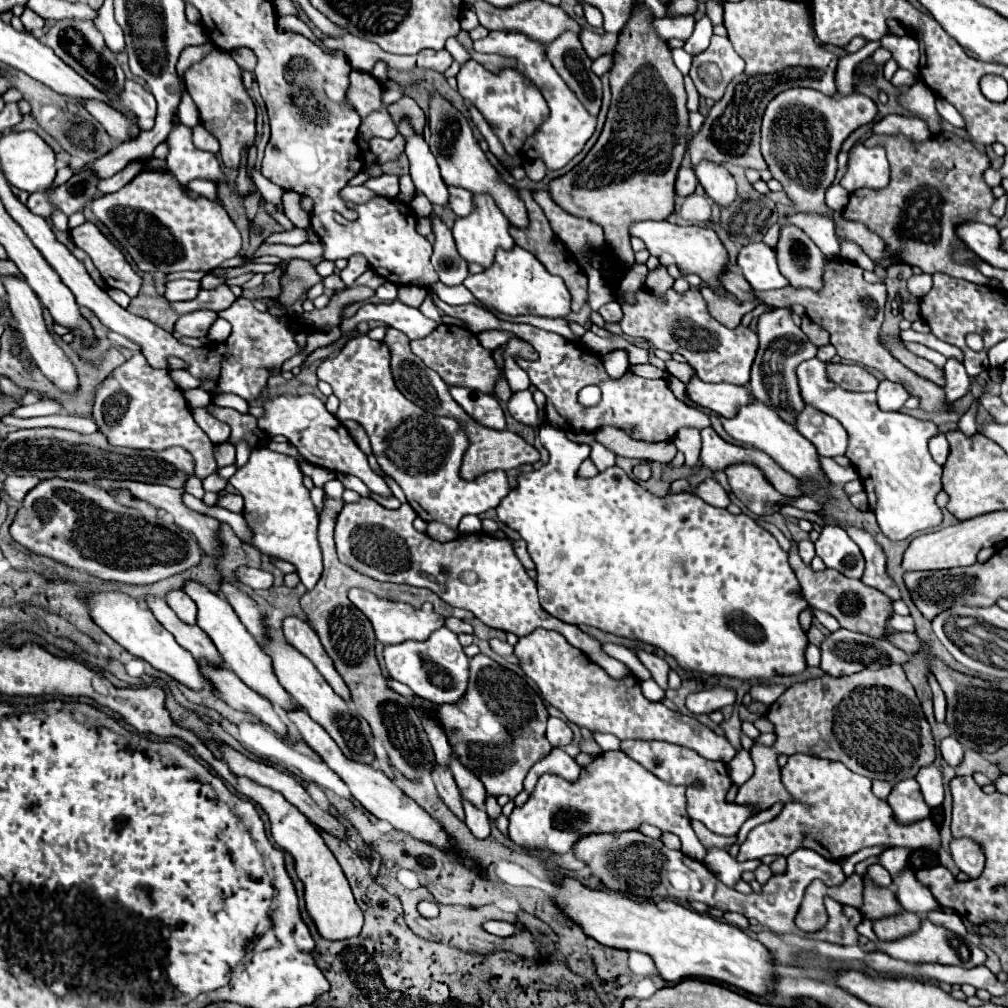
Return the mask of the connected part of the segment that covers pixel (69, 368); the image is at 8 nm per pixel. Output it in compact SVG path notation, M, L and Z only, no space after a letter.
M7 274L7 276L1 276L3 280L3 286L7 290L7 304L9 304L9 310L11 310L11 320L13 320L13 326L21 332L21 338L23 338L23 344L29 352L29 356L35 360L35 364L41 368L41 372L61 390L65 392L73 392L79 384L77 380L77 372L73 368L73 364L67 360L67 356L63 354L63 350L55 344L53 336L47 332L45 328L45 322L43 322L43 306L37 298L37 294L29 288L29 284L25 284L23 278L19 276L13 276L13 274Z

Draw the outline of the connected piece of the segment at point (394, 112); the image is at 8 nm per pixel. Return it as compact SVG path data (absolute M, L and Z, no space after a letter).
M403 96L399 102L389 104L389 106L387 106L387 112L391 114L391 118L393 118L393 122L395 122L397 126L399 126L403 120L407 120L417 134L423 134L425 124L427 124L427 118L425 118L425 112L419 108L419 104L417 104L413 98Z

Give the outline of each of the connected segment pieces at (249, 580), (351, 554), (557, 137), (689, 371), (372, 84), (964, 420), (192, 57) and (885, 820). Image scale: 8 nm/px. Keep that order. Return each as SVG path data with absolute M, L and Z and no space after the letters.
M239 566L235 570L237 582L243 586L249 586L251 590L267 590L273 586L273 574L265 572L261 568L249 568L249 566Z
M361 498L355 504L345 504L335 524L337 556L349 568L381 580L409 586L421 586L433 590L445 604L453 608L465 608L473 612L483 624L507 630L517 636L525 636L535 628L549 628L561 632L573 646L577 646L589 660L605 668L613 678L625 676L629 670L619 660L603 652L603 644L579 630L573 624L565 624L547 614L539 604L537 582L529 578L527 570L519 562L511 540L497 540L489 534L463 534L451 542L437 542L427 534L413 528L415 510L403 504L397 510L389 510L373 498Z
M501 30L501 32L489 32L489 36L483 38L483 40L475 40L473 48L477 52L485 52L485 54L499 54L499 56L507 56L507 58L517 58L519 72L523 72L527 78L531 78L533 84L537 84L541 94L547 98L549 118L535 132L535 136L531 136L525 142L523 156L530 160L541 158L549 170L563 168L575 154L581 152L585 142L591 138L591 134L595 130L597 118L591 116L583 108L583 104L577 100L577 96L569 90L569 86L563 82L563 78L557 74L557 70L545 58L545 46L539 44L539 42L529 40L527 36L523 36L519 32L505 32L505 30Z
M669 360L667 362L667 372L671 374L671 376L675 376L675 378L679 378L681 382L689 382L689 376L693 376L695 374L695 370L691 368L691 364L687 364L687 362L675 362L675 360Z
M351 70L345 98L347 98L347 104L357 110L361 120L365 120L371 112L383 108L381 96L383 96L383 88L371 74Z
M976 400L970 407L970 409L965 412L959 422L958 428L967 436L973 436L976 431L975 419L977 414L978 401Z
M205 42L205 44L201 44L201 46L187 46L187 48L181 52L179 62L177 62L177 74L179 74L181 84L183 84L183 74L185 74L185 70L187 70L189 66L193 66L193 64L195 64L199 58L207 56L207 54L209 54L213 48L215 48L213 44Z
M793 754L781 768L781 780L791 794L791 802L785 804L777 818L749 832L747 840L741 844L737 856L739 862L763 858L767 854L789 856L797 848L811 848L821 852L821 856L827 860L841 860L859 852L861 848L871 846L901 846L931 852L941 850L941 832L931 818L913 822L909 826L897 824L889 804L873 796L871 780L851 772L841 762Z

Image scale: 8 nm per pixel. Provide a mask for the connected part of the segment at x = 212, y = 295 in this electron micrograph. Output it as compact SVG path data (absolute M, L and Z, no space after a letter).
M221 284L217 286L215 290L201 290L197 294L197 298L193 300L187 300L187 302L171 302L169 306L179 314L189 314L189 312L195 312L195 310L223 310L225 306L231 306L235 302L235 294L229 290L227 284Z

